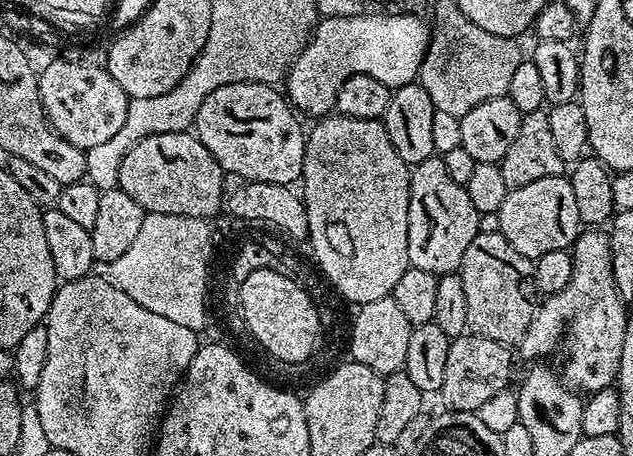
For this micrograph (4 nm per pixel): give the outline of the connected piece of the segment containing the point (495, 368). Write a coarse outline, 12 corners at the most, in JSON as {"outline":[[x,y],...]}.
{"outline":[[451,340],[437,399],[479,412],[508,390],[508,344]]}

